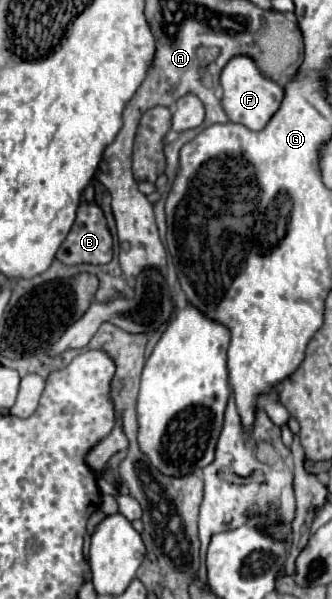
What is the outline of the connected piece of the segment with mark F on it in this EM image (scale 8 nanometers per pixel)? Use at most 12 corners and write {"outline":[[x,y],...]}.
{"outline":[[243,55],[221,73],[223,111],[263,129],[285,91]]}

